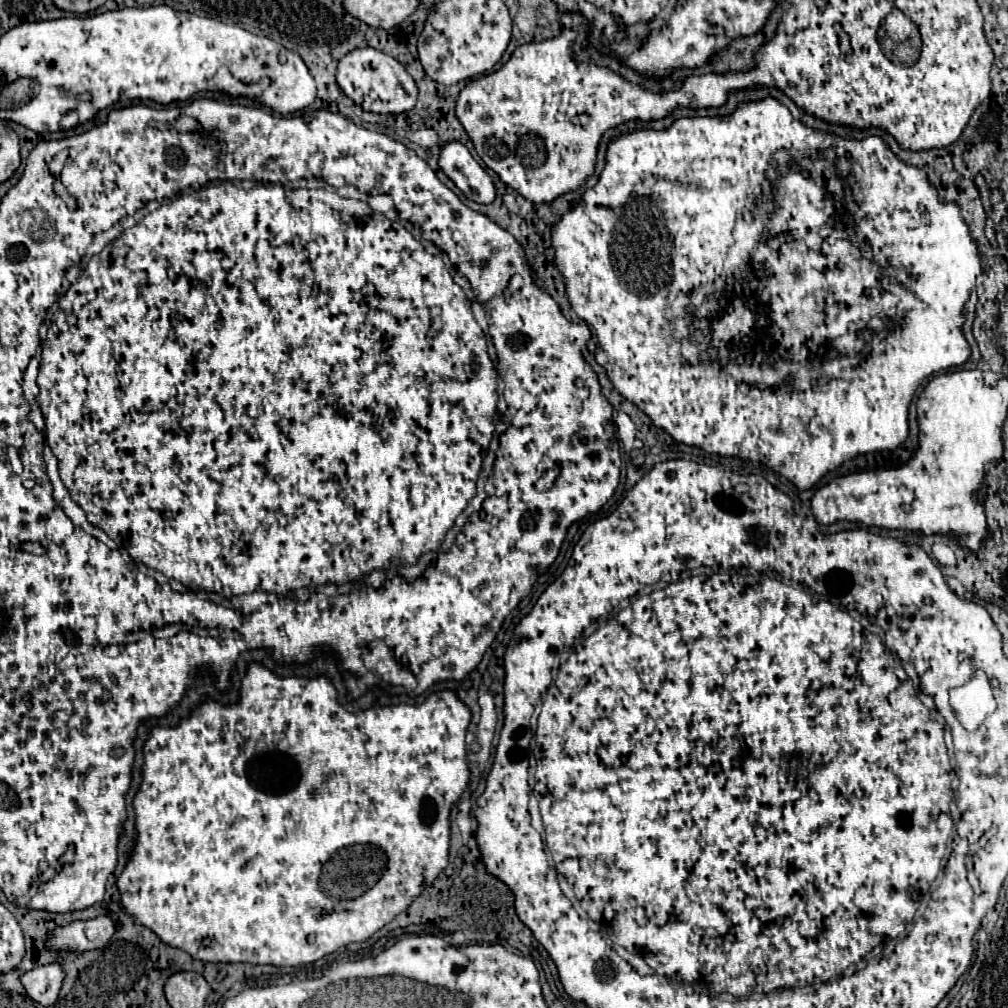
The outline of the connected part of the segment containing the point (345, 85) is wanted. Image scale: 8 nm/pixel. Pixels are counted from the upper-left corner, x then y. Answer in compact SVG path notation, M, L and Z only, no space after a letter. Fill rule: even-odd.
M371 47L351 50L339 60L337 84L355 104L375 114L401 114L411 110L417 102L417 84L407 74L403 64Z

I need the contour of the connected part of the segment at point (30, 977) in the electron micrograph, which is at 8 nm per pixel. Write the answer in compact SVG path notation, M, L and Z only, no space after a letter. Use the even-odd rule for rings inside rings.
M51 962L21 976L27 994L43 1006L53 1006L57 1002L63 980L65 980L65 968L61 962Z

